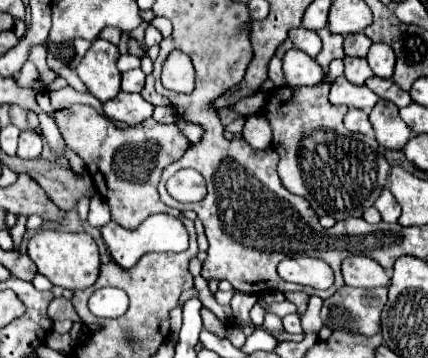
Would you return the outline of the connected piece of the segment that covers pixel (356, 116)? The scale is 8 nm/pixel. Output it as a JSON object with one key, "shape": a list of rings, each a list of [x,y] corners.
{"shape":[[[348,110],[348,114],[344,116],[344,126],[350,130],[350,132],[360,132],[360,134],[370,134],[372,132],[372,124],[368,120],[368,114],[362,112],[362,110]]]}

